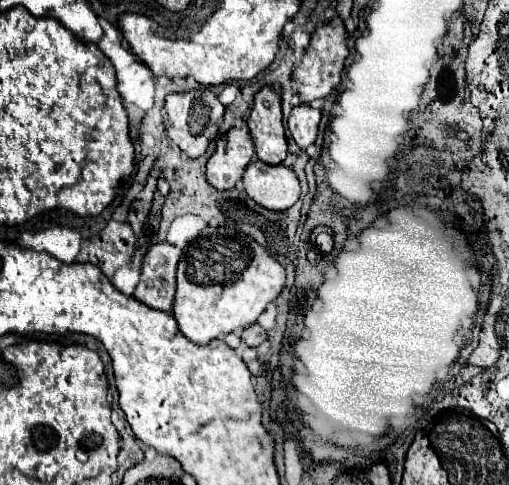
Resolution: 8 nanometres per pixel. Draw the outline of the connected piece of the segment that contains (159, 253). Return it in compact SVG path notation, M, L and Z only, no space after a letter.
M168 242L154 244L144 260L134 298L154 310L170 310L176 292L176 264L182 250Z

